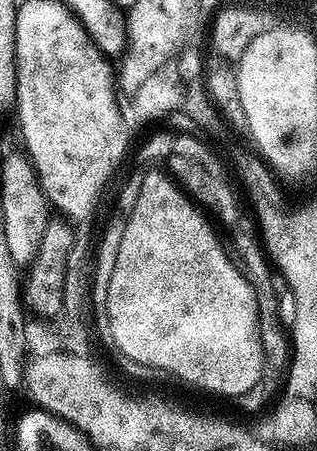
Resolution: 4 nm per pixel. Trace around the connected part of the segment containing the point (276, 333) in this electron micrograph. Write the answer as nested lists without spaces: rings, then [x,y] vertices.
[[[231,241],[231,251],[238,263],[240,271],[249,281],[257,297],[259,340],[262,343],[265,362],[262,375],[258,379],[258,382],[255,383],[251,389],[247,390],[245,394],[239,397],[239,403],[242,403],[245,408],[253,411],[257,411],[261,408],[261,410],[264,410],[274,398],[278,396],[282,388],[291,356],[291,345],[286,332],[284,335],[281,329],[281,323],[278,319],[279,307],[270,279],[271,273],[265,261],[266,254],[264,250],[260,247],[260,244],[251,241]]]

